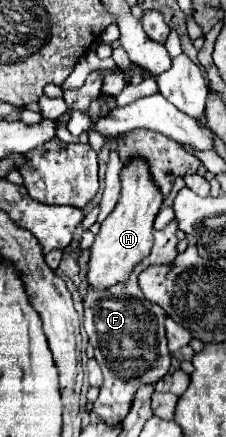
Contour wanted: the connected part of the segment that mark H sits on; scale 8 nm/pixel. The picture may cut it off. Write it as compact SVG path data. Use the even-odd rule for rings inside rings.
M130 158L120 172L120 198L110 216L102 222L100 232L96 234L96 240L92 244L92 254L90 254L90 264L88 264L88 284L92 288L110 288L110 284L116 284L118 280L126 280L130 276L134 264L138 260L146 258L150 254L150 244L154 242L152 238L152 226L154 218L160 212L162 206L162 192L152 180L150 166L142 158Z

